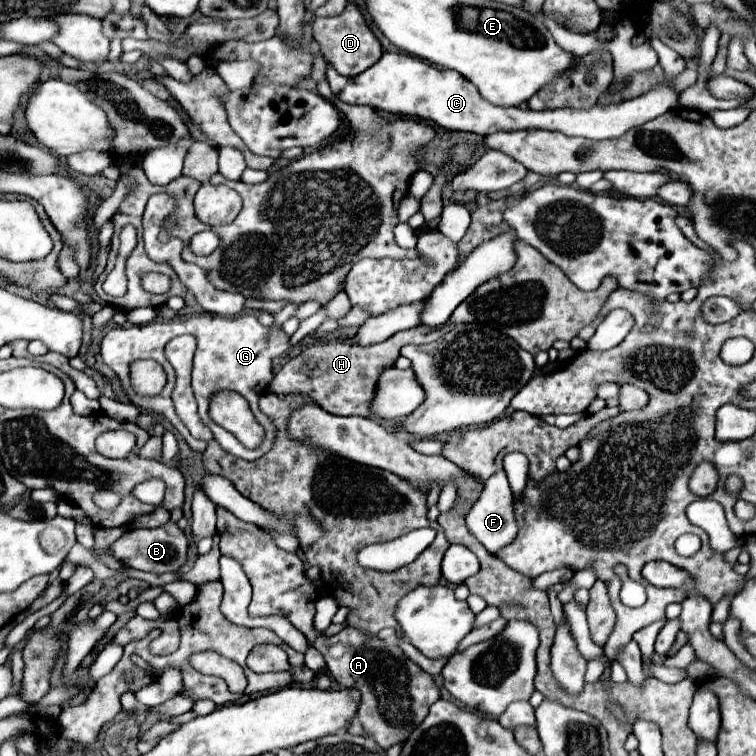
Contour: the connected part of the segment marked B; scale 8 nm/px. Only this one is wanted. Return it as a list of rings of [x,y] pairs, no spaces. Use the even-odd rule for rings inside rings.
[[[170,520],[160,528],[132,528],[124,532],[110,548],[110,554],[114,554],[124,566],[144,570],[144,572],[178,572],[188,558],[188,538],[186,534]]]

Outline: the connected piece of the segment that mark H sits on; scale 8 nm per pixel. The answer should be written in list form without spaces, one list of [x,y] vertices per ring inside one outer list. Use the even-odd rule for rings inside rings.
[[[402,332],[374,346],[358,346],[358,344],[344,344],[344,342],[314,344],[306,348],[300,356],[286,362],[282,370],[274,374],[268,390],[274,394],[302,392],[312,396],[314,402],[330,414],[370,418],[372,416],[370,404],[374,400],[378,376],[382,374],[382,370],[394,366],[402,346],[404,346]]]

